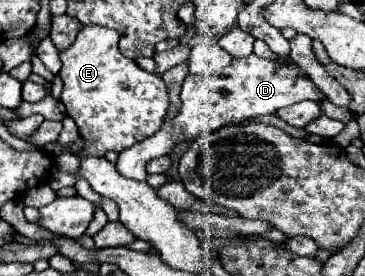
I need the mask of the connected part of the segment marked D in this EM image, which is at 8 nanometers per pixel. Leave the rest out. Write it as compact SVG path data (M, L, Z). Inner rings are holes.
M256 53L240 59L232 59L232 63L226 69L208 73L208 75L186 75L180 101L182 107L176 111L174 117L166 119L164 125L148 139L128 147L120 153L116 169L130 179L144 181L148 177L146 163L152 159L158 159L162 155L172 153L172 149L182 141L192 141L200 135L218 131L220 127L228 123L242 123L252 117L276 113L282 107L300 103L300 101L322 101L326 95L304 75L302 71L290 69L288 65L282 65L272 59L262 59Z

